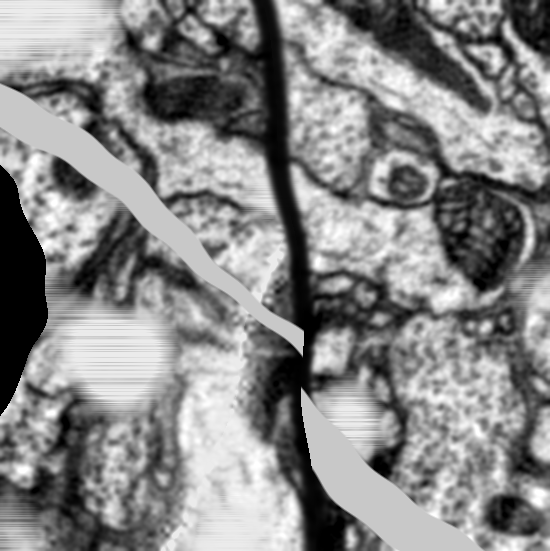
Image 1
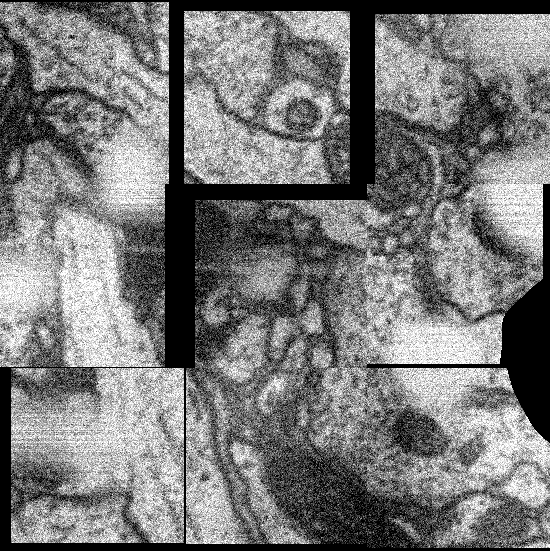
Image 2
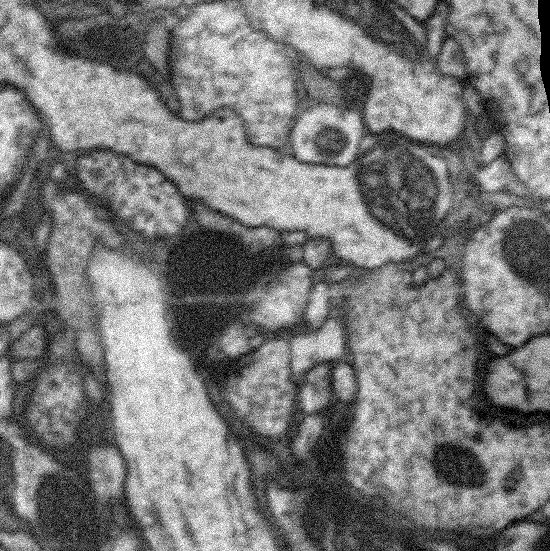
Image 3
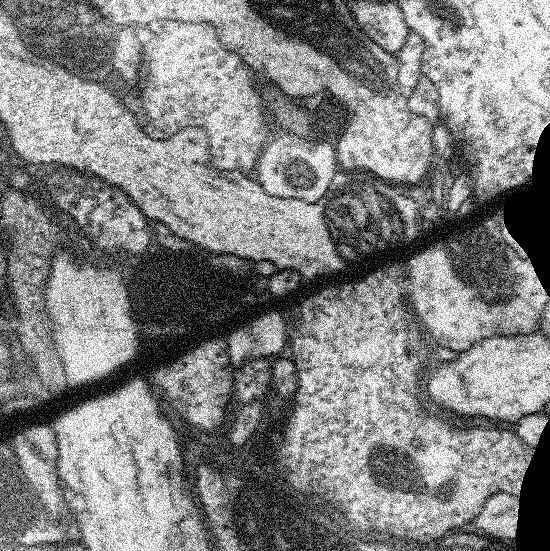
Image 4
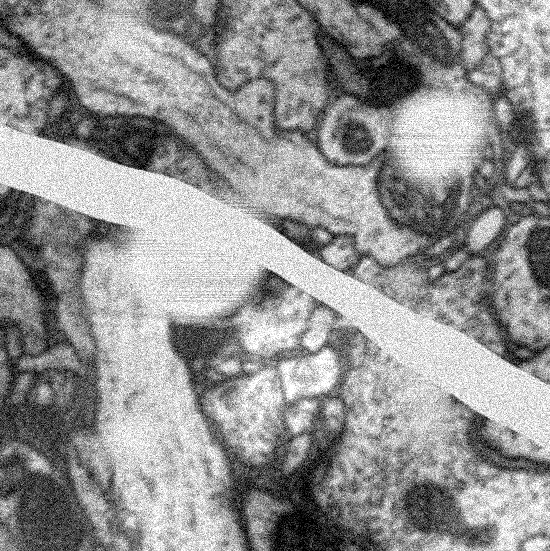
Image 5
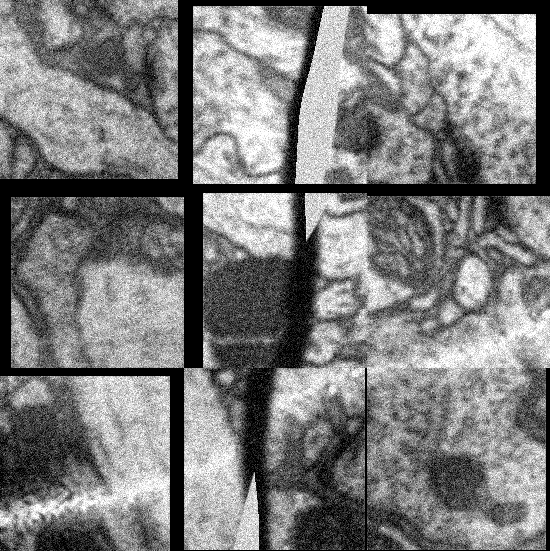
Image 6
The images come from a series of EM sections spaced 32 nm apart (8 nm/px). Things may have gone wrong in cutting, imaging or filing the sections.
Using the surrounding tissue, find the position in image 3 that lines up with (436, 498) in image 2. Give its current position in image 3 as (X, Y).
(482, 528)

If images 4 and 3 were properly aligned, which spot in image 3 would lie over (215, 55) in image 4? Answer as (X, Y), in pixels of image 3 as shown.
(244, 31)

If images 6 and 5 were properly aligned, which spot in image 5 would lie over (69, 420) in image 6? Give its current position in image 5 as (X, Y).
(84, 386)

